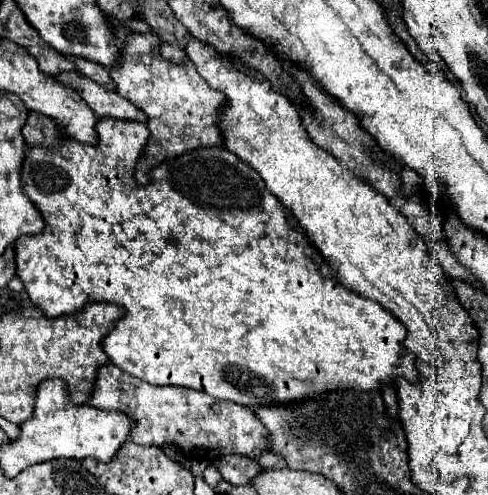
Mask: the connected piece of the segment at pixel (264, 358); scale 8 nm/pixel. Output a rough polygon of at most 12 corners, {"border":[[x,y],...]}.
{"border":[[145,123],[29,147],[49,317],[245,407],[419,381],[225,147],[133,173]]}

